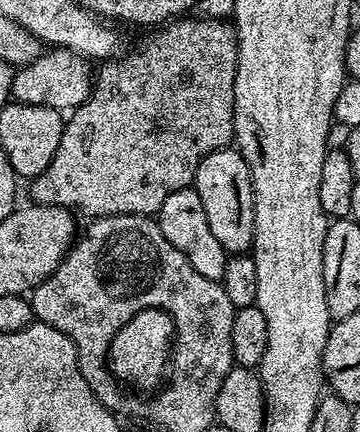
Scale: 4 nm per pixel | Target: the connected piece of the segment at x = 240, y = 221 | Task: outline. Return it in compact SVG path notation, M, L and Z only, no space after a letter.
M233 147L221 148L200 162L194 175L193 188L204 202L204 214L208 214L208 226L228 254L246 254L254 246L254 191L248 166L241 152Z

